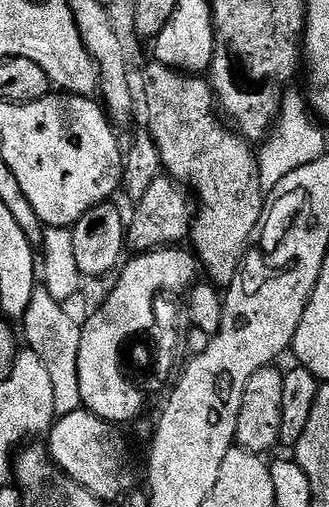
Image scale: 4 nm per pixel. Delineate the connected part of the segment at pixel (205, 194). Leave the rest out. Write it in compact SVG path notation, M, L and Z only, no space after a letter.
M154 60L148 62L147 71L143 74L143 94L141 90L142 105L143 102L147 105L146 127L160 150L162 169L189 188L197 203L198 209L194 211L189 231L189 243L191 242L192 246L190 249L198 265L207 269L206 277L216 287L226 288L237 276L247 247L251 245L259 223L263 220L265 192L261 188L256 147L236 133L217 113L215 91L206 77L185 74L182 70L171 70L165 64Z

